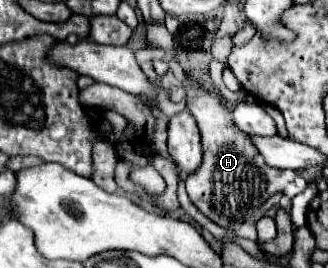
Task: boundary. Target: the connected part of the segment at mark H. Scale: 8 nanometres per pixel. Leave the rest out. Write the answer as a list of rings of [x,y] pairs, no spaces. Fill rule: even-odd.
[[[186,71],[182,77],[182,85],[186,89],[188,111],[194,115],[200,127],[202,147],[204,147],[204,161],[192,175],[186,177],[186,191],[192,203],[208,219],[212,219],[224,229],[236,231],[250,217],[252,209],[260,207],[274,193],[294,197],[302,189],[306,189],[308,181],[302,179],[298,171],[292,171],[292,169],[282,171],[266,165],[264,157],[258,153],[250,137],[238,127],[234,127],[230,107],[216,91],[210,91],[208,87],[198,85],[196,81],[190,79]]]

